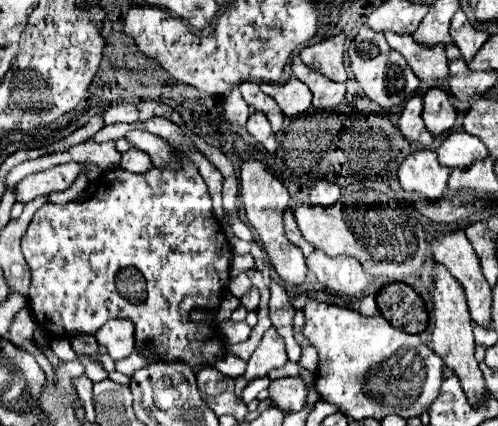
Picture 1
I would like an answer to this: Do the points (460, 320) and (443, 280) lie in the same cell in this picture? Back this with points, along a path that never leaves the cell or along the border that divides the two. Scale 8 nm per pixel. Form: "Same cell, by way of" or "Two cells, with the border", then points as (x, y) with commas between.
Same cell, by way of (452, 309)

